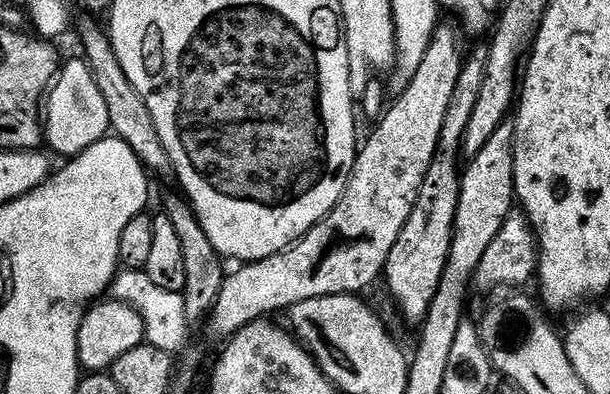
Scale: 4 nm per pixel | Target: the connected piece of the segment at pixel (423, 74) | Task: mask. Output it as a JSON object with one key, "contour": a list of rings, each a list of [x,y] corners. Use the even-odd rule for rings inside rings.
{"contour":[[[440,24],[436,26],[435,31],[431,34],[431,42],[425,48],[425,56],[421,56],[421,64],[417,64],[417,72],[413,72],[413,76],[409,80],[409,84],[404,90],[398,91],[390,99],[389,105],[379,115],[375,126],[371,130],[371,135],[367,139],[362,139],[361,145],[355,152],[355,163],[351,169],[351,175],[347,177],[345,188],[341,192],[339,199],[333,204],[333,208],[321,220],[317,220],[317,224],[313,224],[308,230],[299,237],[295,242],[285,250],[278,250],[264,258],[254,258],[252,262],[243,262],[236,270],[228,269],[223,275],[223,283],[221,284],[221,292],[217,292],[217,300],[211,305],[211,311],[207,313],[205,325],[207,325],[207,334],[211,338],[219,338],[218,340],[226,340],[232,334],[236,334],[240,328],[250,322],[255,322],[257,319],[264,316],[271,316],[274,310],[286,311],[288,307],[297,304],[309,297],[329,296],[330,294],[355,294],[356,292],[363,292],[363,289],[370,284],[374,278],[378,279],[383,272],[383,265],[389,256],[389,248],[393,248],[393,240],[397,240],[397,232],[401,232],[401,224],[405,224],[405,220],[409,216],[409,212],[413,208],[413,204],[417,200],[417,192],[421,188],[421,180],[425,176],[425,172],[429,168],[429,164],[435,155],[437,148],[437,140],[441,136],[441,120],[445,120],[445,108],[449,104],[449,95],[453,93],[453,84],[457,84],[457,72],[463,67],[464,55],[459,54],[459,34],[460,31],[454,25],[446,26]]]}

